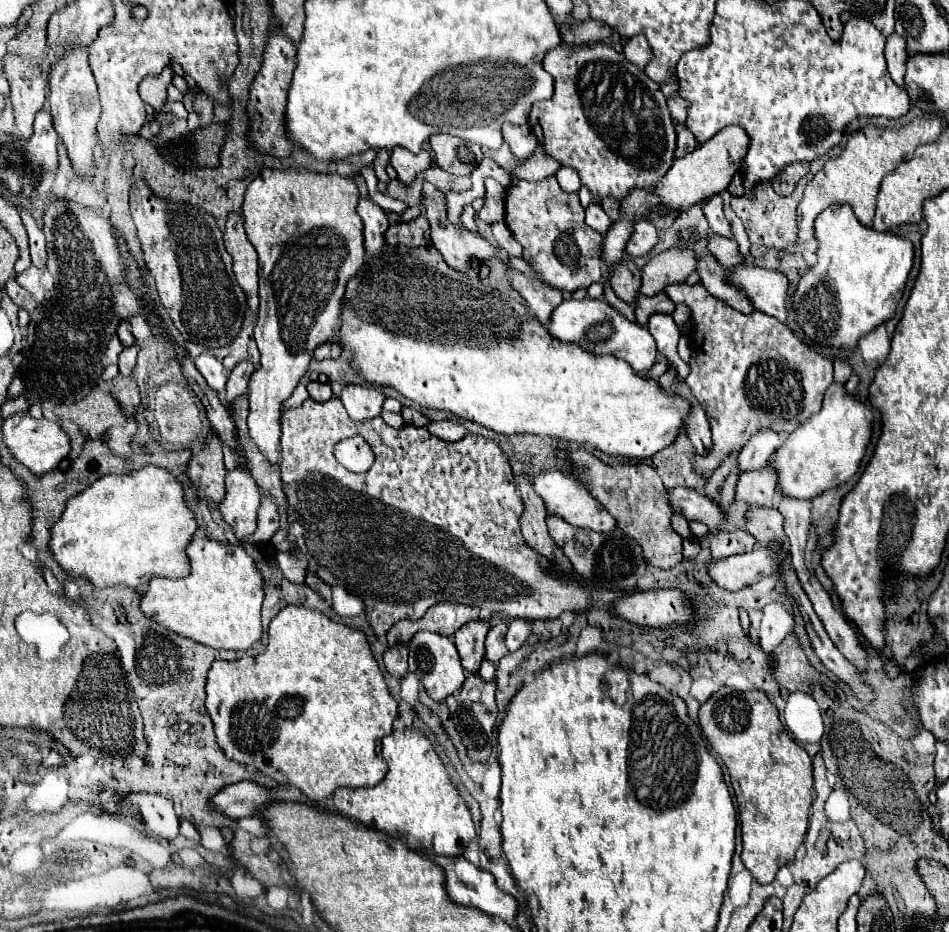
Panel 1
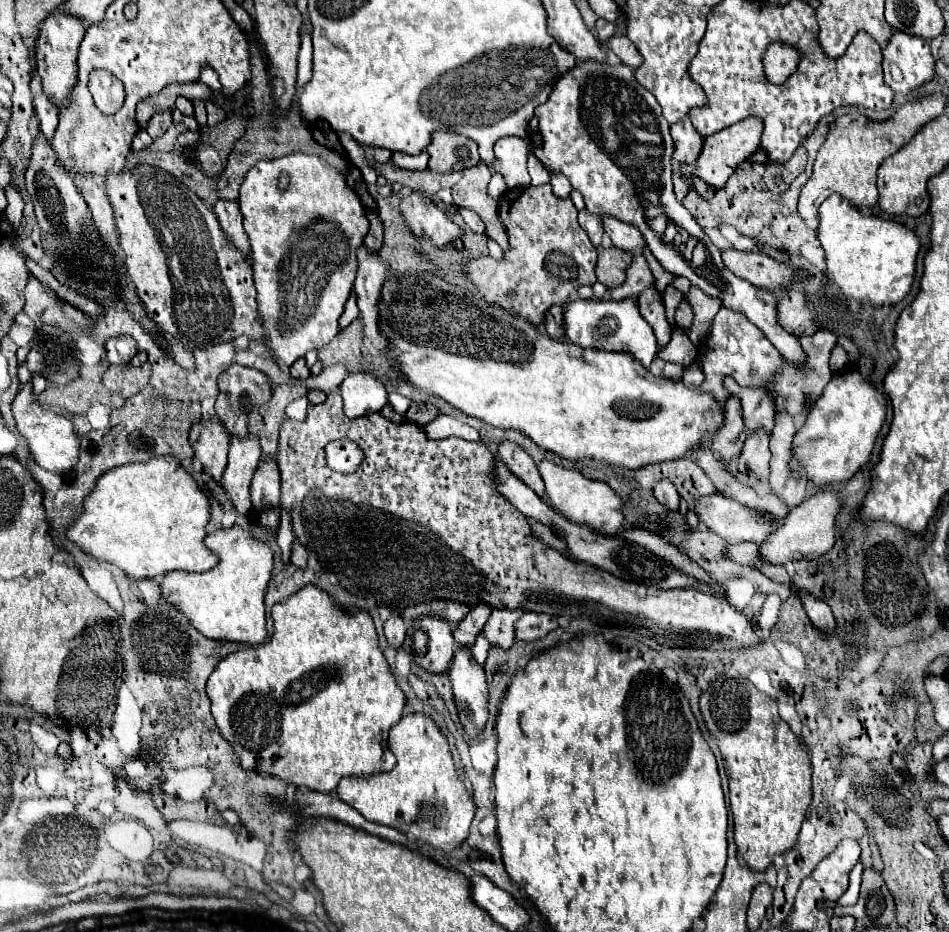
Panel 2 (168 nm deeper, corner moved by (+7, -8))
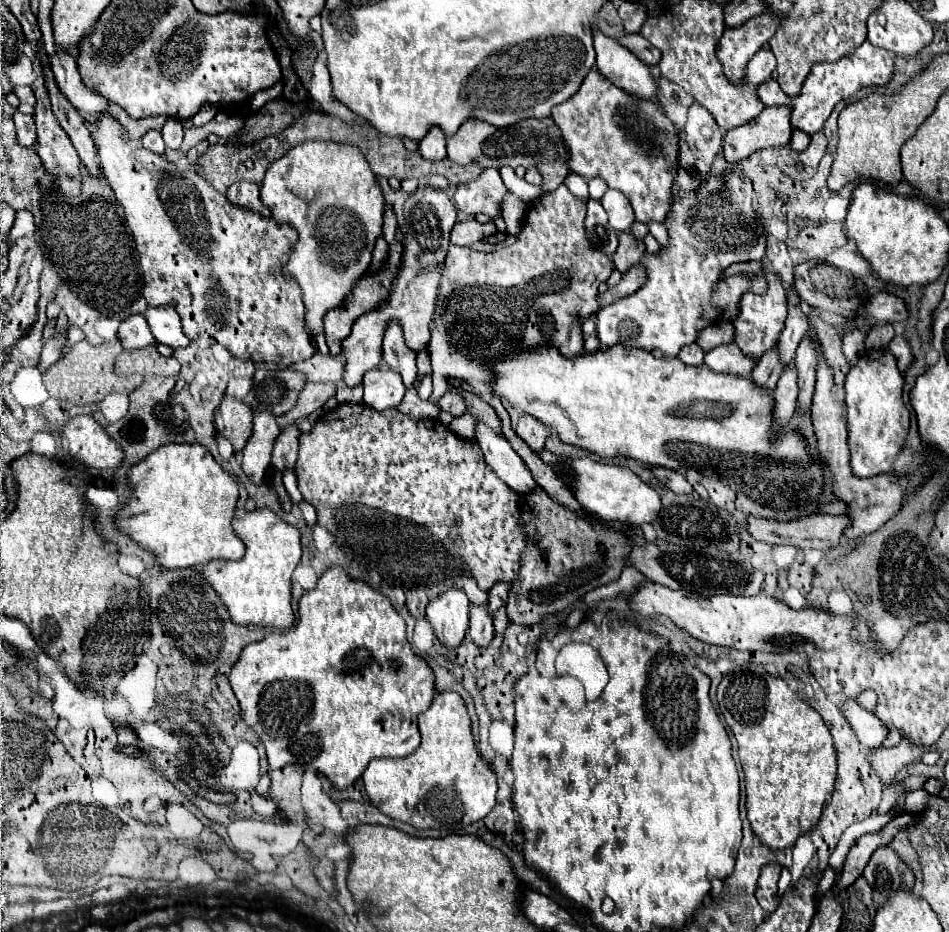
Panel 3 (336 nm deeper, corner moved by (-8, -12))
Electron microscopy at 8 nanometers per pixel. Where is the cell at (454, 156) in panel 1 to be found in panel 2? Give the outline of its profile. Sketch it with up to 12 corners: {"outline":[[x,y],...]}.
{"outline":[[432,133],[428,169],[464,171],[480,161],[476,143]]}

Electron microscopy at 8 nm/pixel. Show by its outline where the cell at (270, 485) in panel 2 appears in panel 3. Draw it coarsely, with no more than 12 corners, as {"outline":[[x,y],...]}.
{"outline":[[285,427],[273,447],[273,465],[293,469],[299,427]]}

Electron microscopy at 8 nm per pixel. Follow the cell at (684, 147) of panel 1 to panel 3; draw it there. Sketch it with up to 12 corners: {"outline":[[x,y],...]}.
{"outline":[[703,105],[689,107],[689,149],[709,167],[723,135]]}

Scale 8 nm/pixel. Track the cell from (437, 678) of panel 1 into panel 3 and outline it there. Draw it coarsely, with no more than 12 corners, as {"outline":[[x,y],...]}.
{"outline":[[465,591],[429,601],[427,619],[443,645],[457,647],[469,623]]}

